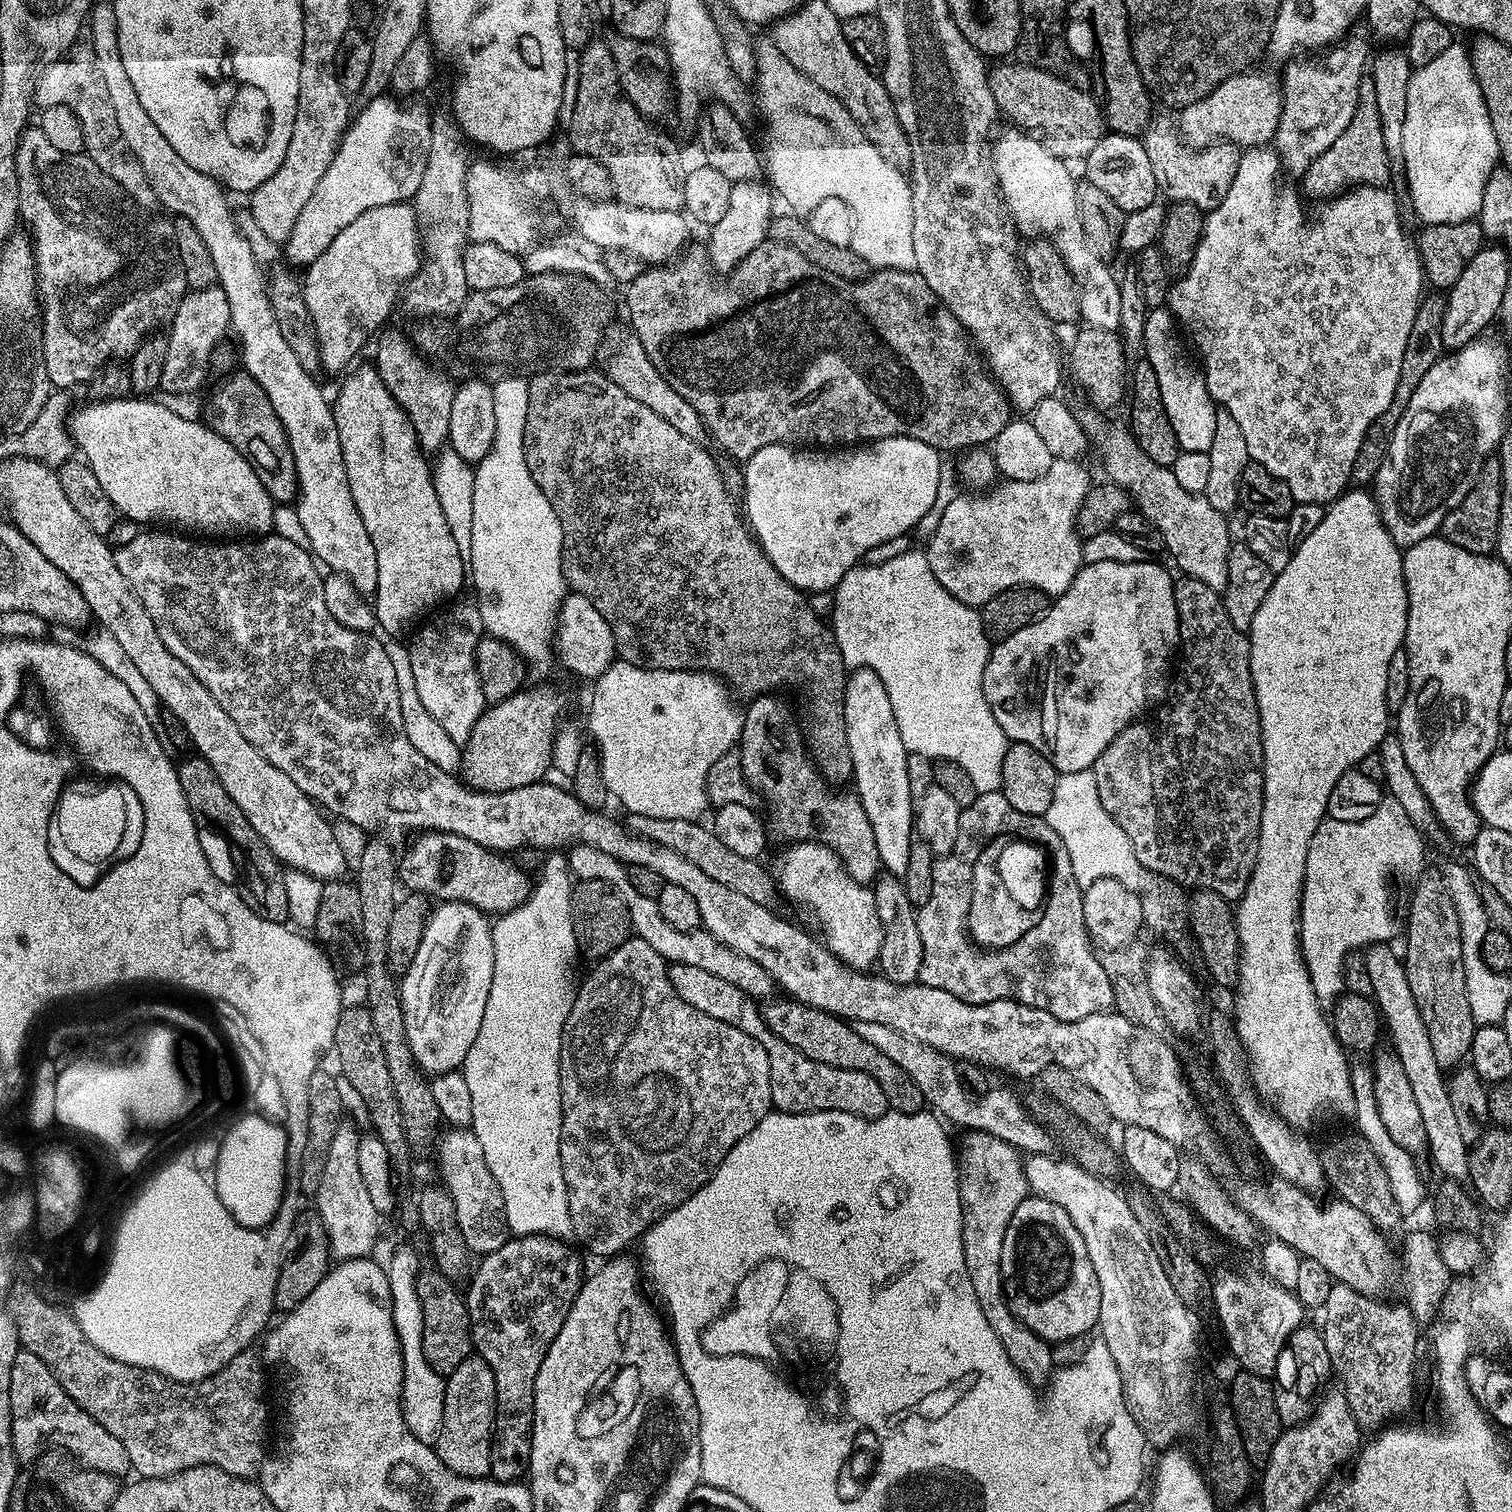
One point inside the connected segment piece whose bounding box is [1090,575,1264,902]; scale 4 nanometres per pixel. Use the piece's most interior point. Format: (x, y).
(1187, 785)

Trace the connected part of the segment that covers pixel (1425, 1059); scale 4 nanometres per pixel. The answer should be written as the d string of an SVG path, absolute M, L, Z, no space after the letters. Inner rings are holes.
M1388 942L1367 945L1363 949L1366 970L1370 974L1370 986L1376 1006L1380 1010L1386 1034L1392 1038L1394 1054L1402 1062L1406 1078L1410 1078L1410 1088L1414 1090L1414 1102L1418 1102L1418 1114L1422 1114L1424 1139L1427 1151L1432 1151L1432 1160L1444 1171L1450 1180L1463 1181L1468 1174L1468 1154L1470 1145L1458 1131L1458 1114L1450 1106L1450 1094L1445 1073L1434 1058L1434 1048L1430 1046L1430 1034L1418 1014L1414 994L1410 994L1410 982L1406 978L1404 961L1392 953L1393 945Z

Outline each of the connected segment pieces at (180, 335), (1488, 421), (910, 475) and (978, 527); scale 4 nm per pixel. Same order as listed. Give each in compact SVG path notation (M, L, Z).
M220 287L198 288L189 291L170 320L172 329L166 332L168 349L164 369L160 375L160 388L168 392L192 392L204 380L204 367L212 356L212 347L229 331L230 310L226 294Z
M1474 339L1465 348L1441 355L1440 361L1426 370L1426 378L1418 382L1418 390L1414 390L1410 406L1402 414L1398 426L1394 426L1382 466L1376 471L1376 508L1390 538L1394 538L1401 549L1439 533L1440 523L1446 514L1467 500L1468 492L1480 476L1484 460L1497 451L1502 423L1496 416L1508 408L1508 396L1504 393L1504 356L1494 341L1484 339Z
M891 436L843 450L797 450L790 446L788 454L788 447L766 446L746 461L742 495L748 507L747 523L769 562L786 582L805 593L835 589L840 579L867 557L867 552L898 539L903 532L911 533L936 501L942 456L926 442Z
M1053 459L1050 470L1042 478L1030 482L1004 480L979 494L958 494L946 506L934 534L927 537L926 555L934 578L954 598L963 604L983 606L1002 590L1036 588L1055 598L1064 593L1082 567L1080 543L1082 537L1076 526L1076 516L1090 487L1088 472L1079 459Z

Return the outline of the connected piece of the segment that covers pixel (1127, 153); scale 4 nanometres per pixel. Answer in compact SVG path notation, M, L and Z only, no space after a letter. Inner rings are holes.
M1106 134L1098 146L1090 150L1082 167L1086 179L1098 186L1098 190L1102 190L1102 194L1106 194L1106 198L1110 198L1110 202L1114 202L1114 206L1126 214L1157 203L1158 189L1154 170L1150 170L1150 158L1146 158L1146 150L1137 137Z

